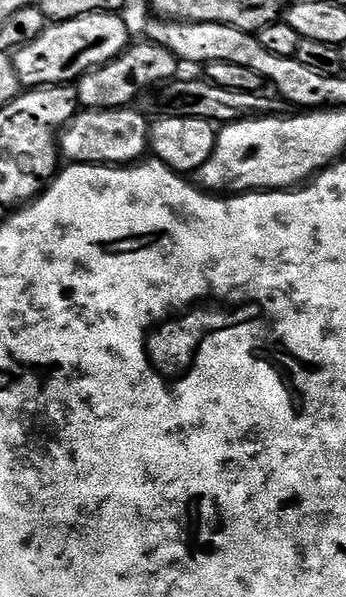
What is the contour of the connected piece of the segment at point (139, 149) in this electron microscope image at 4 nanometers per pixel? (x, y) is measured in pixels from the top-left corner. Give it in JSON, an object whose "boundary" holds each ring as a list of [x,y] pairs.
{"boundary":[[[139,107],[114,110],[80,110],[62,129],[58,143],[60,155],[74,164],[131,166],[145,159],[150,148],[150,120]]]}

